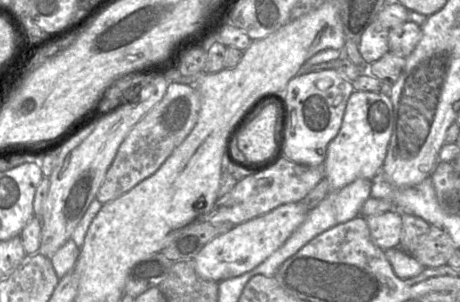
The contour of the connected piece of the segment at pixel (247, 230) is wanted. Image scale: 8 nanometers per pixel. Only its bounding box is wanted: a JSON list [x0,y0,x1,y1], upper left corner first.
[195,203,309,282]

